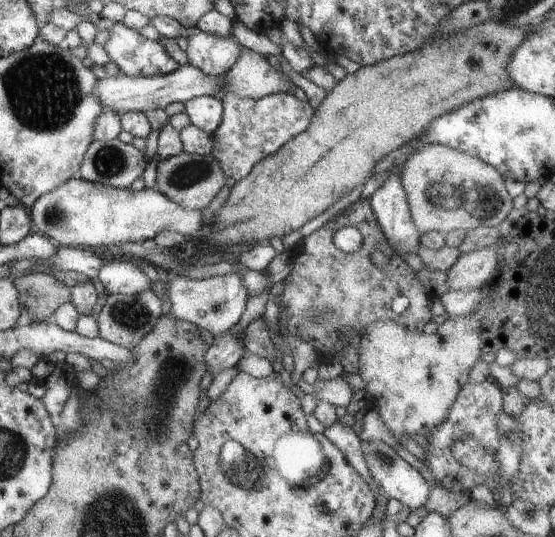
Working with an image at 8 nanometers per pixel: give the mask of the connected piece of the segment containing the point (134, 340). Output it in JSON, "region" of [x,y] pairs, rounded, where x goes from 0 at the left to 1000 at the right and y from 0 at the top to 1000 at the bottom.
{"region":[[[263,542],[250,549],[195,549],[191,566],[173,587],[178,628],[196,639],[240,650],[261,622],[267,622],[292,585],[292,562],[277,542]]]}

